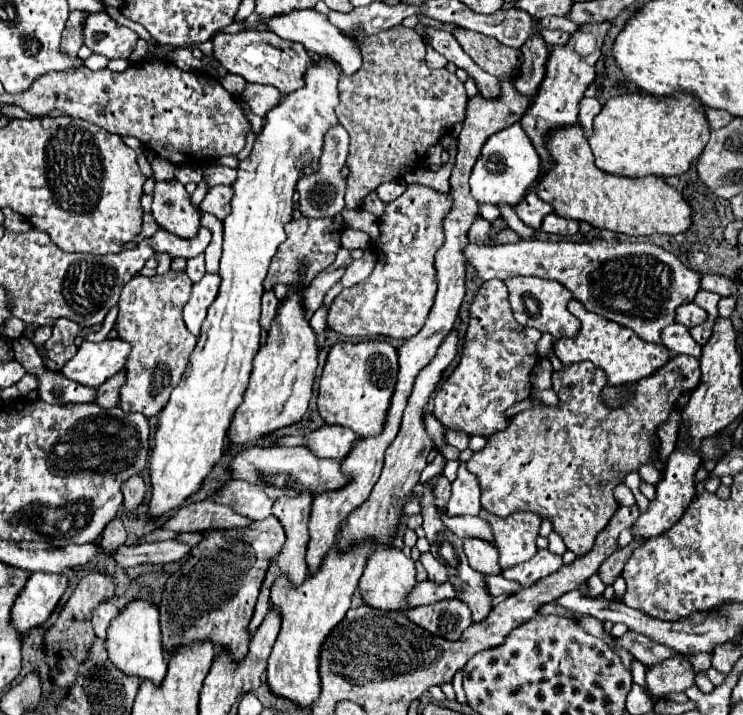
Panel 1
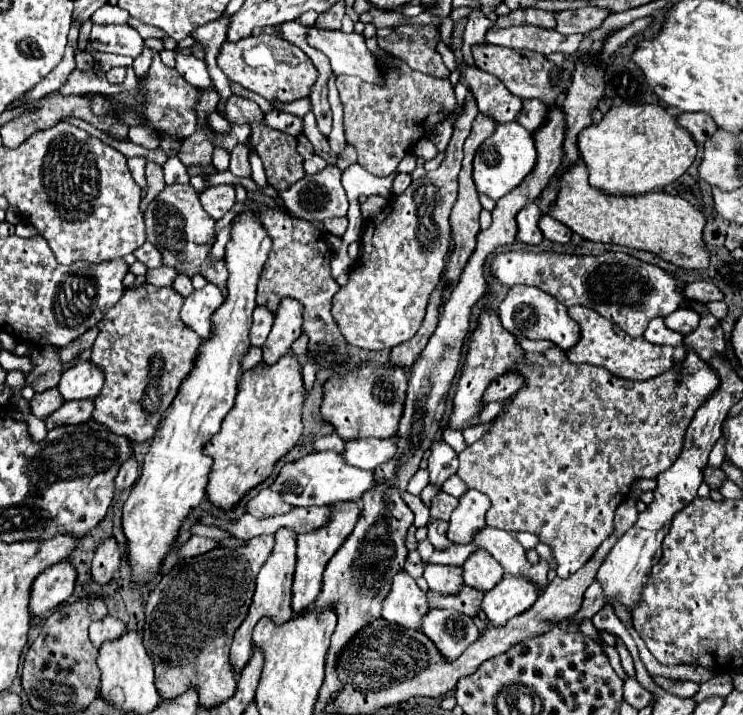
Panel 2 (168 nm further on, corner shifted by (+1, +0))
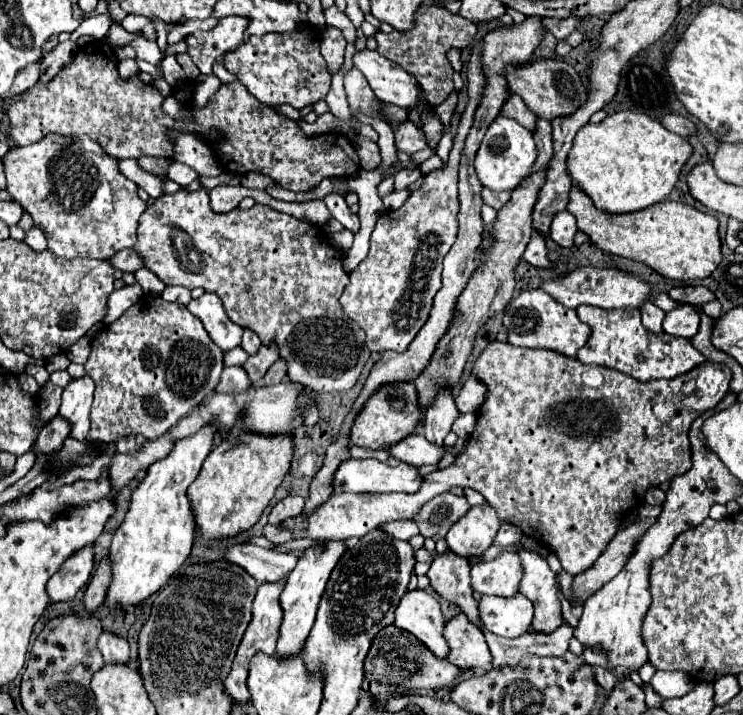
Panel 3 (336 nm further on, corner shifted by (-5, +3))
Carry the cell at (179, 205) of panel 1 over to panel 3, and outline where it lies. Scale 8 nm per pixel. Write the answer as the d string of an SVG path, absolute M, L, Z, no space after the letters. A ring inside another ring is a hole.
M181 187L173 195L161 195L145 209L137 237L135 249L143 253L145 267L167 285L187 285L187 289L203 287L205 291L217 293L223 299L227 315L237 325L259 333L263 345L277 341L281 357L289 363L287 375L291 381L303 383L315 393L323 393L351 389L359 379L371 351L365 345L363 329L359 329L339 305L349 275L343 269L343 253L331 245L321 227L299 221L267 205L253 205L247 211L235 209L229 213L215 213L209 207L205 189L187 191L187 187Z

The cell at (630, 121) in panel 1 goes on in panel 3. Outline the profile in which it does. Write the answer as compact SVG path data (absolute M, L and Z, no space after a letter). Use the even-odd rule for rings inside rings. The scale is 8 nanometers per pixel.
M617 111L607 115L601 123L585 125L579 129L573 149L569 153L569 175L577 187L581 187L595 203L597 209L609 213L631 213L645 209L653 203L667 199L671 189L675 187L681 169L693 155L693 147L679 135L667 131L657 119L635 113L635 111Z

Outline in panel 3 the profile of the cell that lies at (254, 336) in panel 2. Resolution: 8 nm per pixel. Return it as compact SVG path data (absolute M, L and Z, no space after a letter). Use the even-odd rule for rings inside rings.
M245 329L245 333L243 333L243 341L241 341L241 347L243 347L249 355L255 355L255 353L259 351L259 347L261 347L261 339L259 339L259 335L253 333L251 329Z

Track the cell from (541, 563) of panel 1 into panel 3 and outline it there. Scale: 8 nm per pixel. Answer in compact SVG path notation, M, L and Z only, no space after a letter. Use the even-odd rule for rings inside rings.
M523 593L515 597L481 597L479 613L483 625L503 637L519 637L533 621L533 605Z

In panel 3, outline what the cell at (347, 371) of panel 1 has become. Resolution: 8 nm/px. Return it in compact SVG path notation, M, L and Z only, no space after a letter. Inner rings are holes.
M397 381L387 383L379 387L363 405L363 409L357 413L353 427L351 427L351 443L367 449L385 449L391 443L401 441L403 437L415 433L415 425L419 419L419 403L417 403L417 391L413 381Z

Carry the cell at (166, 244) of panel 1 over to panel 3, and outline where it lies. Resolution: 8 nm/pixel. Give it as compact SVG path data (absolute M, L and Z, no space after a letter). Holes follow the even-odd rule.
M123 249L115 257L111 257L111 263L121 271L137 271L143 267L143 255L135 253L135 249Z

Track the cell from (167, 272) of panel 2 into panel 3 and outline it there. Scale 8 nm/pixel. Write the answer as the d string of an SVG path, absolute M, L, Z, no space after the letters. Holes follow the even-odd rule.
M143 267L143 269L135 271L135 279L139 281L139 285L143 287L143 291L145 291L145 293L161 295L161 293L163 293L163 289L165 289L165 283L163 283L163 281L153 273L153 271L149 271L147 267Z

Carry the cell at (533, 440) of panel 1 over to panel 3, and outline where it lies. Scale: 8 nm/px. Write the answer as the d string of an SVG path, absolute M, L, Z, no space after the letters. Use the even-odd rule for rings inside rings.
M501 341L491 343L481 353L473 365L473 375L481 377L481 381L489 387L487 401L477 413L477 427L467 441L465 451L455 459L455 463L423 477L421 489L417 493L339 493L331 495L329 501L319 505L309 515L303 513L303 497L289 495L273 505L269 523L279 523L279 527L293 533L295 539L307 537L341 541L349 537L363 537L369 533L369 529L389 521L413 519L427 501L443 491L449 491L453 485L471 487L487 499L503 523L517 525L527 537L543 543L559 557L567 573L577 575L595 563L595 559L617 533L625 513L637 509L643 503L643 495L649 487L657 487L659 483L665 483L691 467L689 427L699 415L719 403L721 397L717 397L717 393L725 381L725 371L721 365L711 361L705 361L703 365L675 379L641 383L629 375L619 373L617 369L583 365L575 357L561 355L551 349L515 347Z

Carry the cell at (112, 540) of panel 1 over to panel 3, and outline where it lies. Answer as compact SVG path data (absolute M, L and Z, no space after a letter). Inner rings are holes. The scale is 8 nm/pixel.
M103 557L85 591L83 603L85 603L87 611L95 611L99 605L103 605L103 601L107 597L107 589L111 585L111 575L113 575L113 571L111 571L109 557Z

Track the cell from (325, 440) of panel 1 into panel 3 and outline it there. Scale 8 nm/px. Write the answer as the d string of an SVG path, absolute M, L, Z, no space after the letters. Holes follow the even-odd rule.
M421 433L409 435L405 439L401 439L399 443L389 445L387 449L389 457L399 459L403 463L409 465L437 465L439 459L443 457L445 449L439 449L437 445L431 445Z

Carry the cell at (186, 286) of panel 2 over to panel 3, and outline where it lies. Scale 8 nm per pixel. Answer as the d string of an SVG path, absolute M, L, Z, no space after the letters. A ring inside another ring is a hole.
M169 285L169 287L165 287L165 291L161 293L161 297L165 301L173 301L173 303L187 305L191 301L191 289L187 289L183 285Z

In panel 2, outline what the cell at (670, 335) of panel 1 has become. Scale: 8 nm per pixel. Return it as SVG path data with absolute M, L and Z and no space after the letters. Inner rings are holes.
M653 318L645 330L645 340L653 342L653 344L667 344L667 346L683 346L683 336L679 332L669 330L663 324L663 318Z

